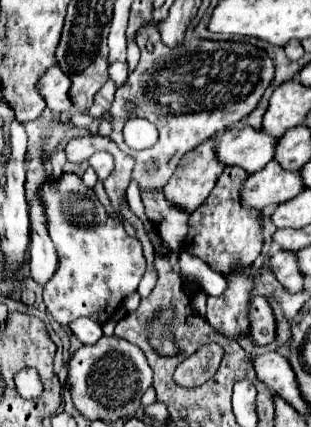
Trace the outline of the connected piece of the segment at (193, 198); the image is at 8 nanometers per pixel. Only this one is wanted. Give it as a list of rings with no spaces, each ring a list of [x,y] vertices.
[[[212,137],[212,141],[204,141],[204,145],[182,157],[174,175],[164,185],[164,193],[170,203],[192,213],[206,201],[222,171],[224,165],[216,161],[216,139]]]

